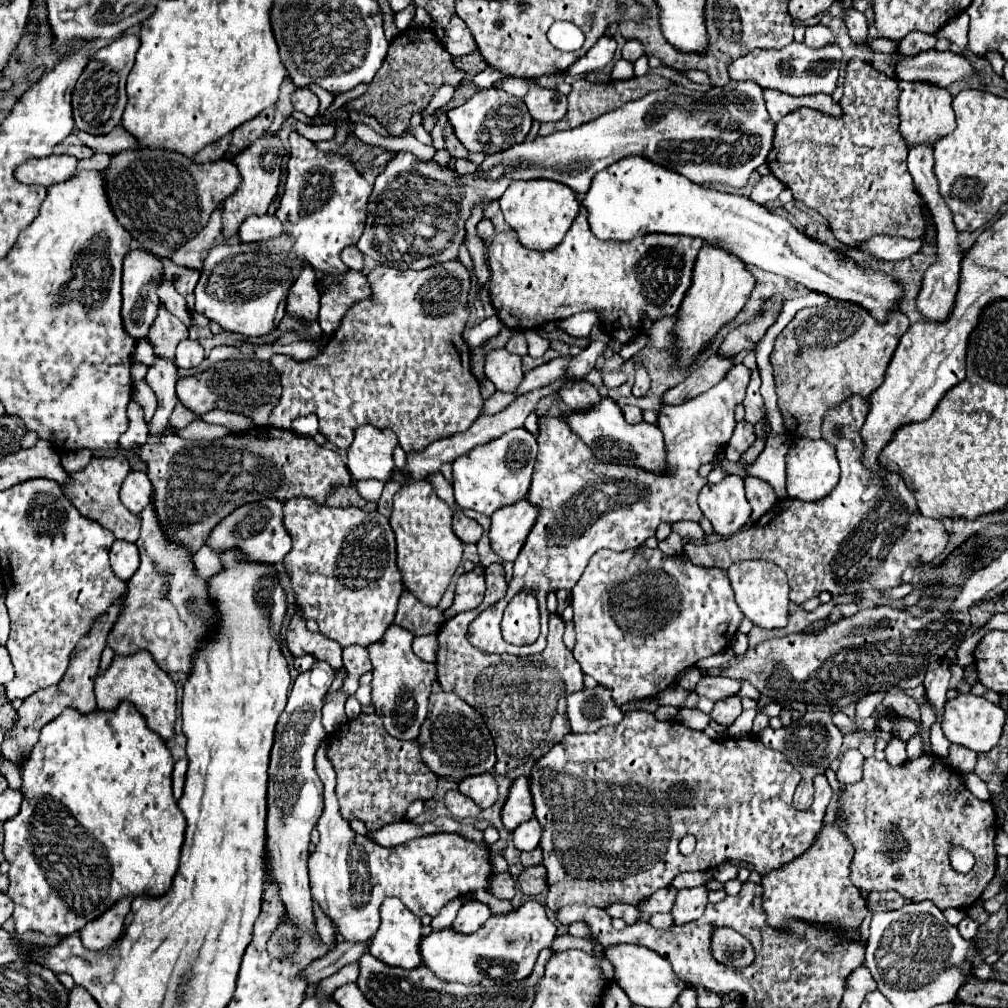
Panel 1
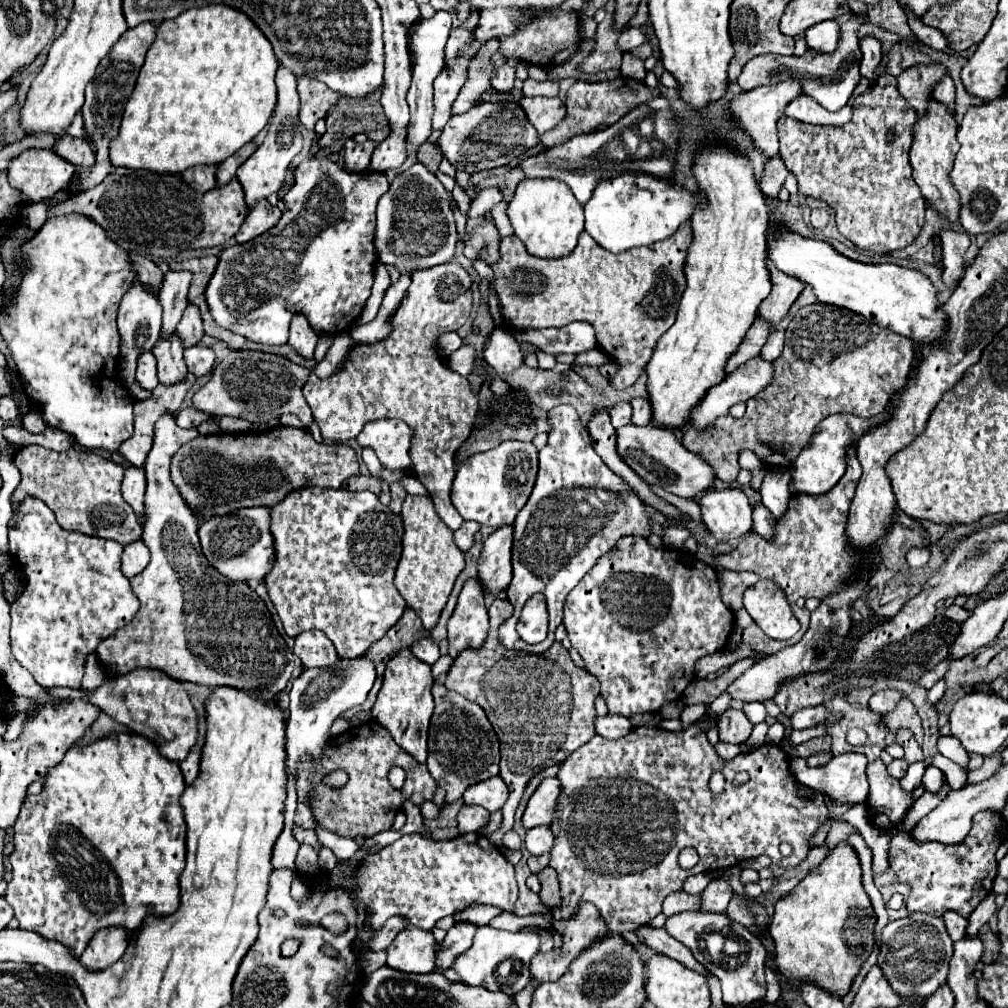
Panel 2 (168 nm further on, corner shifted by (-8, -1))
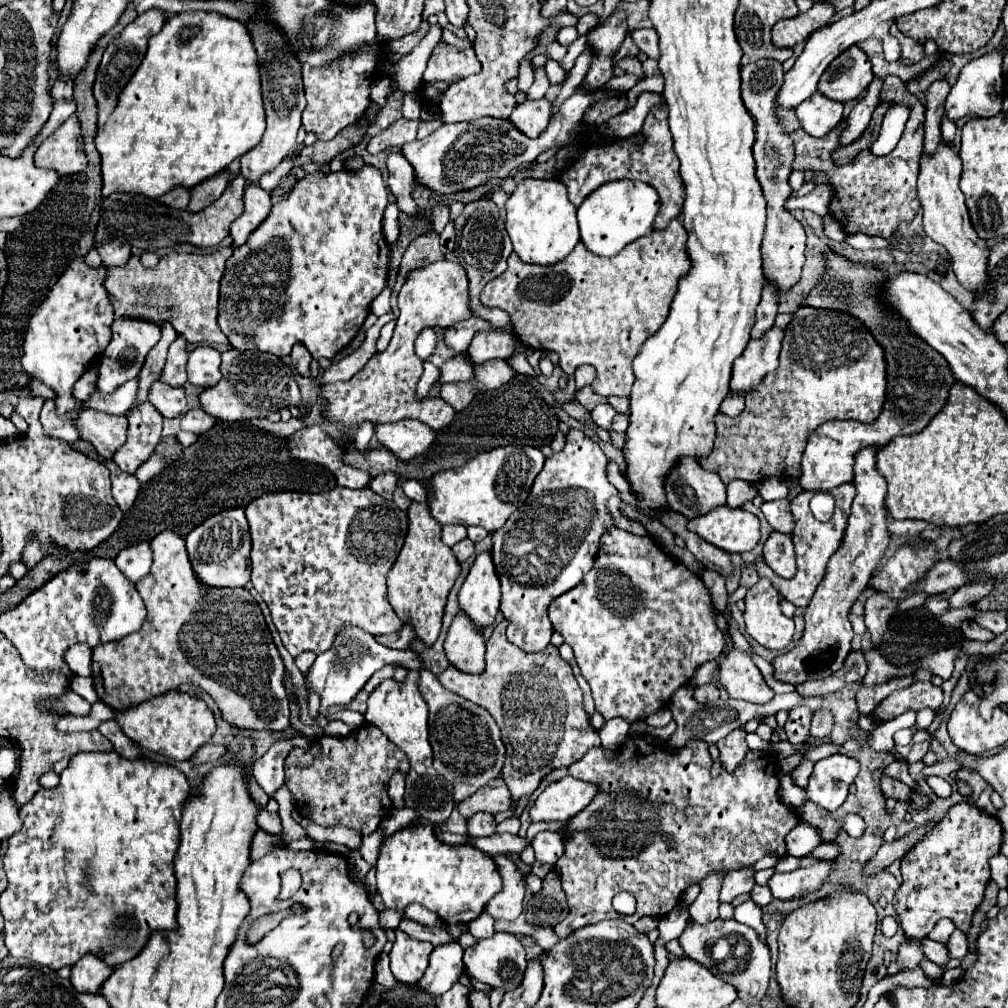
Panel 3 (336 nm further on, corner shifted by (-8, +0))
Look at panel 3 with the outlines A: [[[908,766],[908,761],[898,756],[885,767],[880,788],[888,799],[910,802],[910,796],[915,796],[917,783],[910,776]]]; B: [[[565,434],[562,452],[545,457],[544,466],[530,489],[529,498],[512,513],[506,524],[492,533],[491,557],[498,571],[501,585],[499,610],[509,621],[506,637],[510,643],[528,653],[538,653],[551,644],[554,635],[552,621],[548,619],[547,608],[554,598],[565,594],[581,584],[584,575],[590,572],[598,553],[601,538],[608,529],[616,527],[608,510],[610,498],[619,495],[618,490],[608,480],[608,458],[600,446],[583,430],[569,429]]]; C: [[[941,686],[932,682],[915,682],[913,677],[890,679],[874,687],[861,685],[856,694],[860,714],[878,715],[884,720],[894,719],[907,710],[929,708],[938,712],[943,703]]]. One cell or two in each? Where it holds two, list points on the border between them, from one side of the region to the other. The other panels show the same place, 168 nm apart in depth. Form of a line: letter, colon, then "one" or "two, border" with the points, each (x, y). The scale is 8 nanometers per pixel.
A: two, border (883, 775), (895, 777), (914, 789)
B: one
C: two, border (913, 681), (910, 685), (890, 693), (873, 710), (874, 713)

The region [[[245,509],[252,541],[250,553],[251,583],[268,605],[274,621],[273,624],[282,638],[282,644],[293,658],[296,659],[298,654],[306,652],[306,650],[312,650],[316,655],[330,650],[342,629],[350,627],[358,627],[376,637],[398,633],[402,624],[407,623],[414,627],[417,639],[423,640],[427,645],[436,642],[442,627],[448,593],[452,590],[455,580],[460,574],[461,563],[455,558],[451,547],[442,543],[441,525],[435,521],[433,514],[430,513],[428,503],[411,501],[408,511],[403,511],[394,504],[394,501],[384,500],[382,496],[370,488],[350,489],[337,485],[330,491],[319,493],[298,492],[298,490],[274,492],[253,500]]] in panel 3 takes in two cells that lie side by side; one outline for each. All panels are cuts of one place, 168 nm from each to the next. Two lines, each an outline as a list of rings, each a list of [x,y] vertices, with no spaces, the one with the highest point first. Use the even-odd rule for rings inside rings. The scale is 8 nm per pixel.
[[[339,485],[330,491],[319,493],[298,492],[298,490],[274,492],[253,500],[245,509],[252,541],[250,553],[251,583],[268,605],[274,621],[273,624],[275,624],[275,628],[278,629],[280,638],[282,638],[282,644],[293,658],[296,659],[298,654],[306,652],[306,650],[312,650],[316,655],[330,650],[342,629],[350,627],[358,627],[374,637],[398,633],[403,622],[395,614],[390,604],[387,591],[387,575],[394,566],[398,553],[404,544],[408,530],[407,511],[400,510],[394,504],[394,501],[384,500],[382,496],[376,494],[370,488],[350,489]]]
[[[411,501],[407,517],[408,530],[404,544],[387,575],[388,598],[398,618],[414,627],[417,639],[431,645],[440,634],[444,606],[460,574],[461,563],[455,558],[451,547],[442,543],[441,525],[430,513],[428,503]]]

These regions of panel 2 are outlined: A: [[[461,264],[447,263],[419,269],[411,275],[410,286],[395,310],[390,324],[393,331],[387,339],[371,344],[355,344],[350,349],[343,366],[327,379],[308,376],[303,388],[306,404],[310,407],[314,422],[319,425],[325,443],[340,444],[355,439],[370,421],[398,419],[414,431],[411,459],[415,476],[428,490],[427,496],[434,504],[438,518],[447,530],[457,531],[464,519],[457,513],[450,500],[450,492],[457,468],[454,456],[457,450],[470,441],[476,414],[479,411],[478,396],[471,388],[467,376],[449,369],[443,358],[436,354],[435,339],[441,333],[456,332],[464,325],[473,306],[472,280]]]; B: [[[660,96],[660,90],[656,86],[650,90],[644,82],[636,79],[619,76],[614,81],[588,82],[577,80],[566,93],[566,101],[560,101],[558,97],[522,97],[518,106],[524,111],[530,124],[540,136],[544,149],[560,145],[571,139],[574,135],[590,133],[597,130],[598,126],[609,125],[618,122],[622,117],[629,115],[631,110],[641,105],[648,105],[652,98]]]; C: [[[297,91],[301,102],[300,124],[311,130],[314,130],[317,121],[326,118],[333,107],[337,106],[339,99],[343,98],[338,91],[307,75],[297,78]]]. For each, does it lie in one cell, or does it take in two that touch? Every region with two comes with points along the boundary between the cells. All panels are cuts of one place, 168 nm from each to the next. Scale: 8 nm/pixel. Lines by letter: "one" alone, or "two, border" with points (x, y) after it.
A: one
B: two, border (564, 102), (564, 116), (555, 126), (546, 130), (540, 136)
C: one

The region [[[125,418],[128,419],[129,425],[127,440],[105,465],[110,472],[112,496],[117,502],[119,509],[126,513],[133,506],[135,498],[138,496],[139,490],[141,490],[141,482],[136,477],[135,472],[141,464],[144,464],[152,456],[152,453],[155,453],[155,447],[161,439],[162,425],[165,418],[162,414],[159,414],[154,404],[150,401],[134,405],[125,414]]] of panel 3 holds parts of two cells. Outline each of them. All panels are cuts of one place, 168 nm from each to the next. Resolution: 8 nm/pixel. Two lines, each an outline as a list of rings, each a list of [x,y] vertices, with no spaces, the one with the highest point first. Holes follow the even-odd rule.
[[[152,402],[134,405],[125,414],[128,419],[127,440],[110,459],[125,473],[135,473],[144,464],[161,439],[164,417]]]
[[[108,460],[105,465],[110,472],[112,496],[119,509],[126,513],[133,506],[135,498],[141,490],[141,482],[135,473],[125,473],[125,470],[121,470],[111,460]]]

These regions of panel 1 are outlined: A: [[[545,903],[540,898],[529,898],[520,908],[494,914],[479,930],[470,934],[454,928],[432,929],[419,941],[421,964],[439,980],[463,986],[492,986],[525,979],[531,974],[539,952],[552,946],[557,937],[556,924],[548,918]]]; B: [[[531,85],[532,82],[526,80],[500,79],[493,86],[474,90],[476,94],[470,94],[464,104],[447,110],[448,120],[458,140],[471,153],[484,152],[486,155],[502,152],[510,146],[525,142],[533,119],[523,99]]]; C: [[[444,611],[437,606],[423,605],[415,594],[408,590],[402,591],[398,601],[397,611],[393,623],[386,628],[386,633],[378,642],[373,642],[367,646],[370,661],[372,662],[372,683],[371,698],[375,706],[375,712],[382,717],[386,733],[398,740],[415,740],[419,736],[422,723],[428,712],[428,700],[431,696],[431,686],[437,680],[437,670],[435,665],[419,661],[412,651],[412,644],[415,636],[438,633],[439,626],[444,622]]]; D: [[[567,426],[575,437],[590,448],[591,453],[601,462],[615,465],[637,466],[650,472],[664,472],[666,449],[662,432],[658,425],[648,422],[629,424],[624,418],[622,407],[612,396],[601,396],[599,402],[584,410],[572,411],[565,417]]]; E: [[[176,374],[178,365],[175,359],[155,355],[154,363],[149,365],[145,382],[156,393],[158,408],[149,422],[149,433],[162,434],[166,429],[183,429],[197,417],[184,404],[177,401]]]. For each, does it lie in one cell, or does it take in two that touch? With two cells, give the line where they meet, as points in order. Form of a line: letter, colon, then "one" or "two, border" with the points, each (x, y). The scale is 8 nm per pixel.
A: one
B: two, border (492, 86), (500, 87), (517, 97), (523, 98)
C: two, border (392, 623), (397, 623), (409, 629), (415, 635)
D: one
E: two, border (177, 401), (168, 418), (168, 422), (173, 428)

